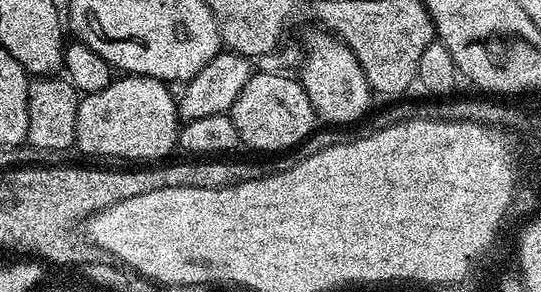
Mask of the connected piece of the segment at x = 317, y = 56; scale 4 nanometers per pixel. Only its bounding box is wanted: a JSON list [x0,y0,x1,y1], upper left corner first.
[299,31,375,126]

